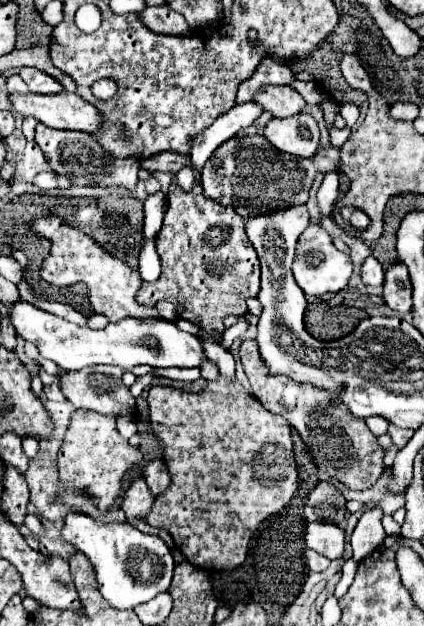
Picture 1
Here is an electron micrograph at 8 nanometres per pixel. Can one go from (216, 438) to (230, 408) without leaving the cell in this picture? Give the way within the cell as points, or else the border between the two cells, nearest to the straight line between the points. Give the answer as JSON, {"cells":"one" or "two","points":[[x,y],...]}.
{"cells":"one","points":[[215,422]]}

